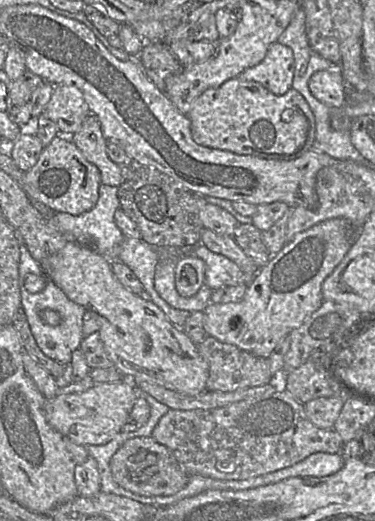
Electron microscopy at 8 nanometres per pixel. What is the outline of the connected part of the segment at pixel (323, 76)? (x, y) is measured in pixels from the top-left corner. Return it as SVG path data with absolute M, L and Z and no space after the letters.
M339 69L315 72L310 77L308 86L317 100L332 108L340 108L346 103L348 85Z

